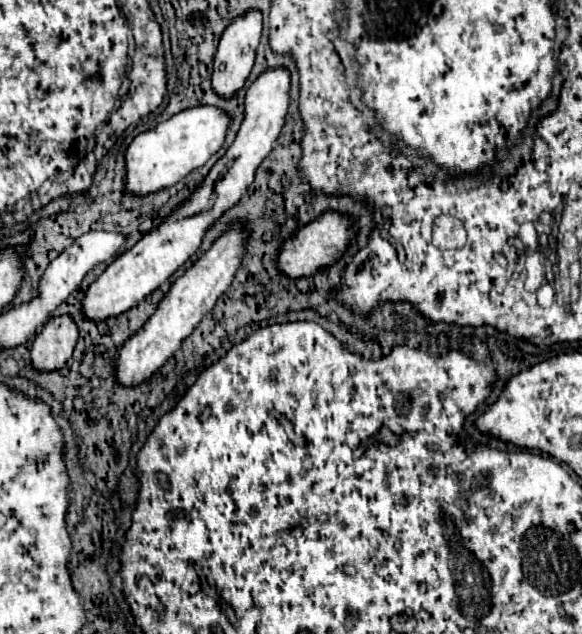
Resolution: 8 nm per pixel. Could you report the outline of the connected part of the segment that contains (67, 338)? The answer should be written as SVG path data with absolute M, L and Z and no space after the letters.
M68 316L50 318L32 344L32 366L38 370L58 370L72 356L78 342L78 326Z

